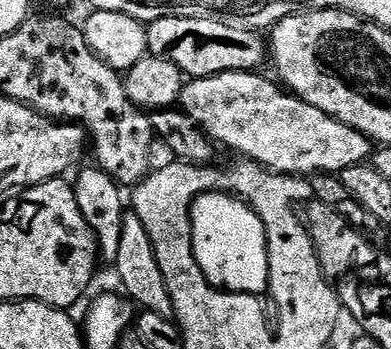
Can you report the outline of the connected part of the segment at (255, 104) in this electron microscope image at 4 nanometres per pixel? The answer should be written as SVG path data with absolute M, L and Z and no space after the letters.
M229 72L228 74L215 74L211 78L197 78L188 81L183 87L183 96L181 99L181 109L194 122L199 125L200 130L211 139L212 142L220 147L228 146L231 150L236 150L236 155L242 156L244 159L253 161L259 166L263 166L267 170L271 170L274 174L289 174L292 176L314 176L317 174L334 174L336 176L345 168L353 168L354 166L362 166L372 157L373 143L370 138L367 138L361 132L357 132L353 128L349 128L345 124L341 124L333 116L329 116L325 112L321 112L321 108L313 108L307 102L302 102L300 98L296 98L294 94L286 89L274 86L267 78L262 78L262 73L259 72Z

